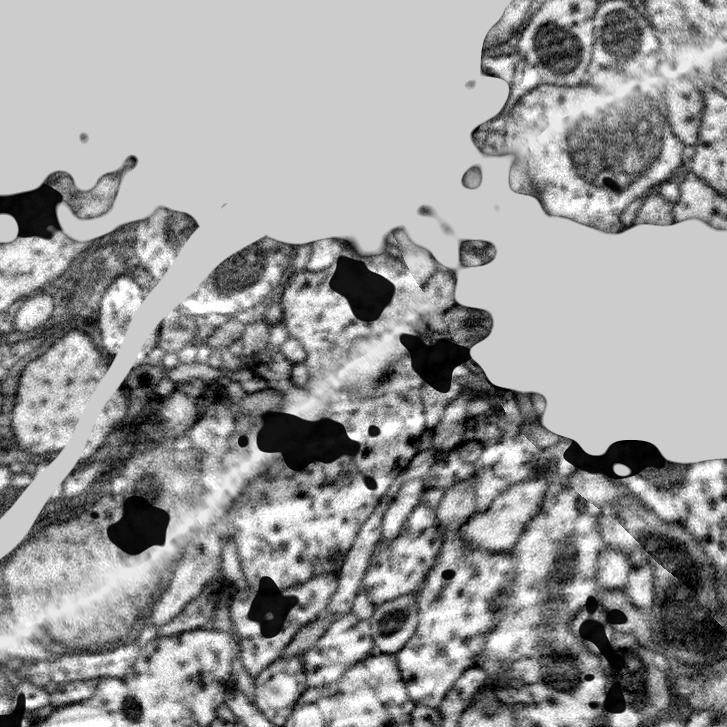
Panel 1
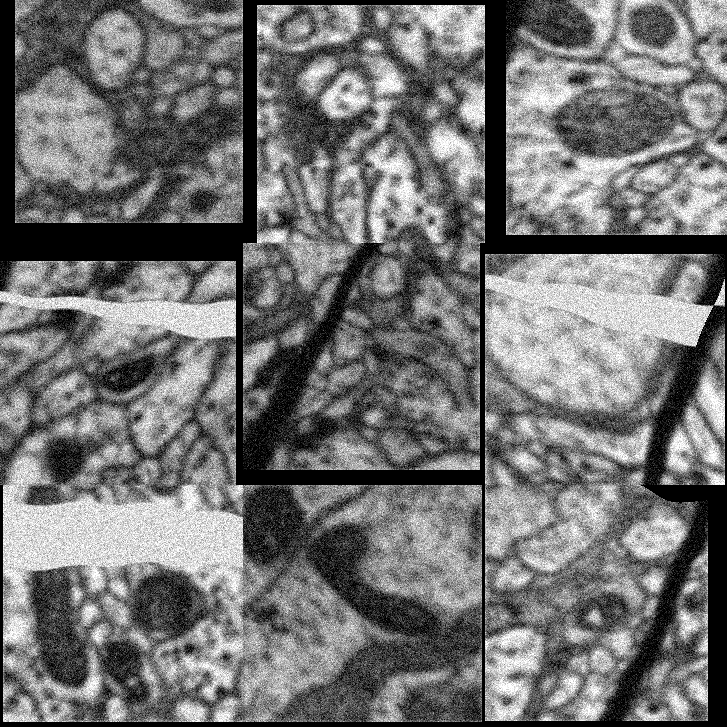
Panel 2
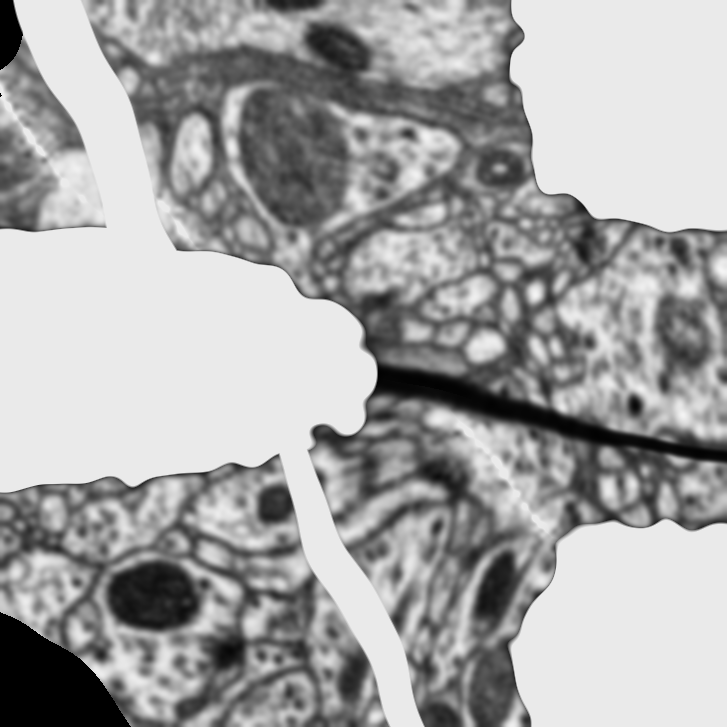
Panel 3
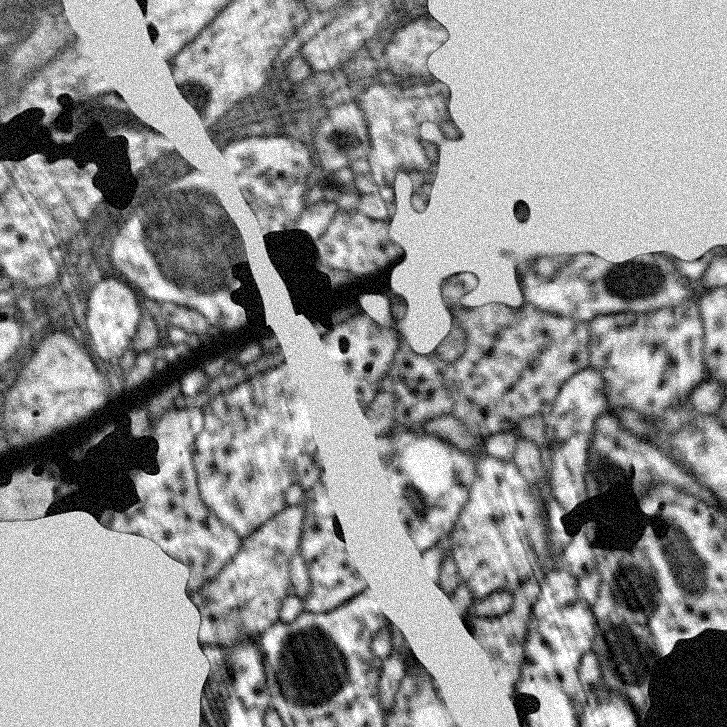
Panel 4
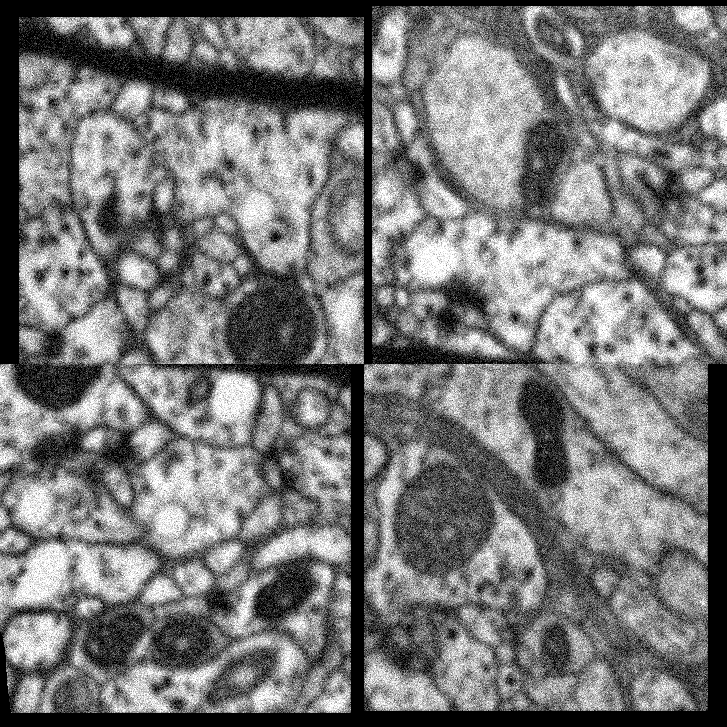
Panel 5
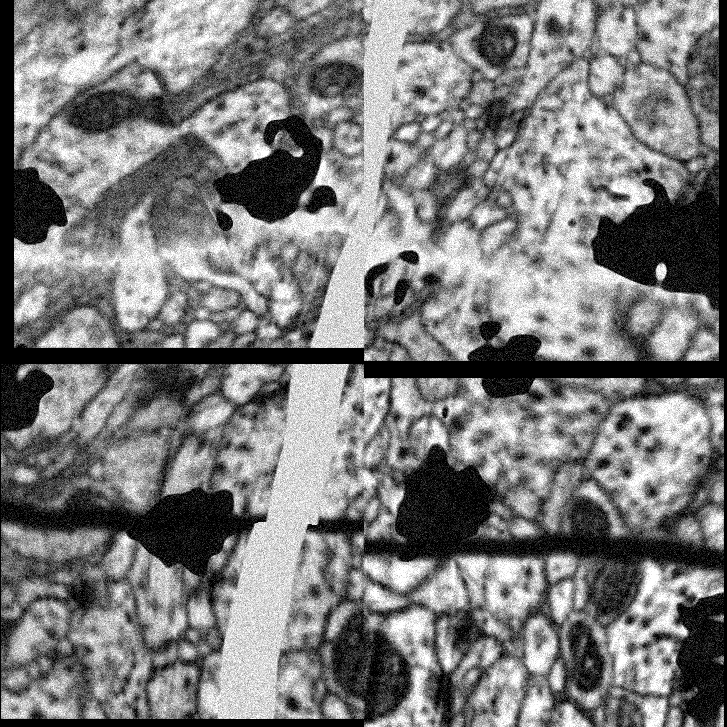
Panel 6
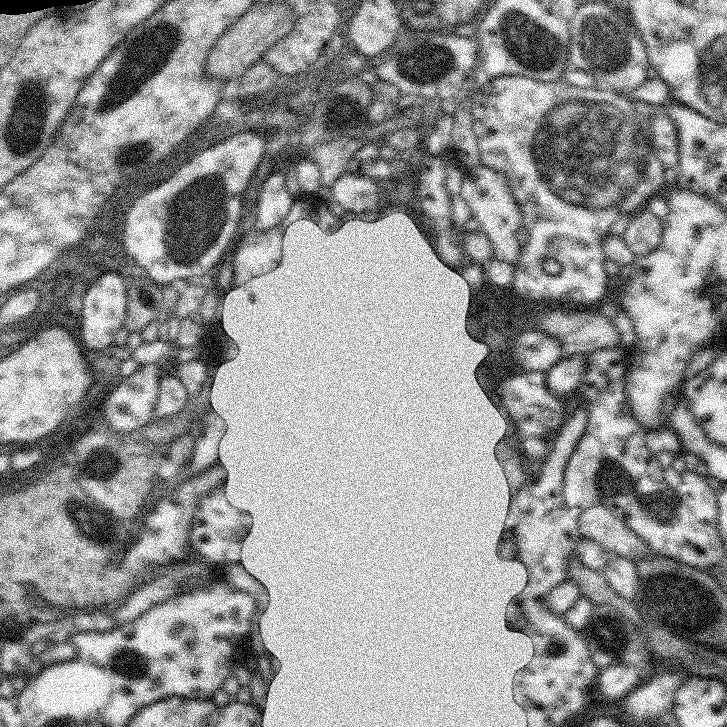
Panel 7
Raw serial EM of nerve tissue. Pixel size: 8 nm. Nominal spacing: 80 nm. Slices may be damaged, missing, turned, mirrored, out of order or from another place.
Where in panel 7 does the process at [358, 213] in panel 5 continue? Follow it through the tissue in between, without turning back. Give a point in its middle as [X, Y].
[663, 129]

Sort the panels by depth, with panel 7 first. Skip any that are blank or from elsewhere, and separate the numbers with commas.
7, 1, 2, 3, 6, 5, 4

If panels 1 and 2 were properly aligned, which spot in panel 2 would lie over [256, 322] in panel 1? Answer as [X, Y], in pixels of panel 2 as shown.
[252, 254]

